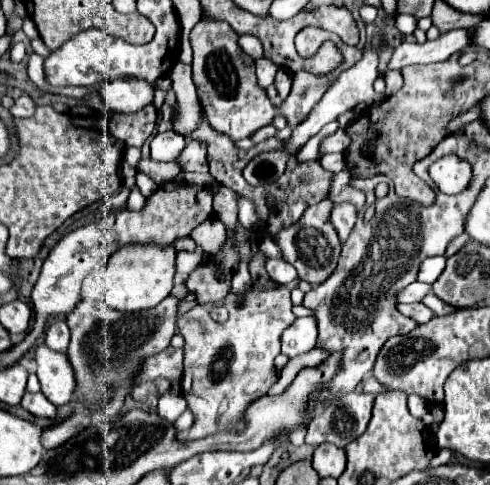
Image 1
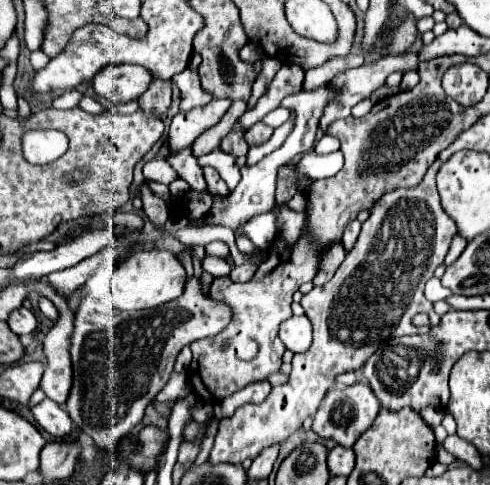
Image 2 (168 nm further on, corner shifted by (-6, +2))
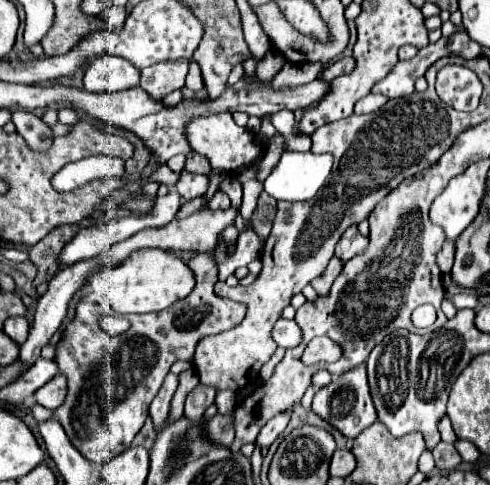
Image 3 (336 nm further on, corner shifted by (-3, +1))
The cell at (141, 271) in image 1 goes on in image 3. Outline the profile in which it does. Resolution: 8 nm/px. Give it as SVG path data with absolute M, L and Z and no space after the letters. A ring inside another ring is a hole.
M137 250L109 272L95 278L99 294L113 306L117 314L145 314L161 312L177 300L191 294L195 286L193 270L169 250Z

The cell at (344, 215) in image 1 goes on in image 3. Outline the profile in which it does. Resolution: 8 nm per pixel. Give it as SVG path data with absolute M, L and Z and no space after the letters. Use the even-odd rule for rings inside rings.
M349 226L349 228L343 232L341 240L337 242L335 256L341 258L343 262L347 262L347 260L351 260L353 256L363 254L365 250L367 250L367 238L359 234L357 226Z

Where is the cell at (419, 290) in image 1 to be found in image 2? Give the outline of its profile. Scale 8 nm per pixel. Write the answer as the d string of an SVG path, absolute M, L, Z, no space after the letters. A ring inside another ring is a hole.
M432 277L432 279L428 281L426 289L424 289L424 295L426 295L428 301L442 301L442 299L450 297L452 293L446 291L446 289L440 285L440 279L438 279L438 277Z

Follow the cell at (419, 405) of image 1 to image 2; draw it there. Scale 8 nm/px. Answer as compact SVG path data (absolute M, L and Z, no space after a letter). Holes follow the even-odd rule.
M426 405L426 407L422 407L420 409L420 417L434 429L434 427L438 427L440 425L440 421L442 421L442 409L438 409L438 407L432 407L432 405Z

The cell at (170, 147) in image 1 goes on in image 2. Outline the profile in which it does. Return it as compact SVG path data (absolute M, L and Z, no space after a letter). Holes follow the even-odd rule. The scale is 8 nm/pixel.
M192 147L180 149L180 153L172 153L172 157L164 157L164 159L172 169L176 169L176 173L190 185L192 191L204 193L208 189L202 177L202 167L196 163L196 157L192 155Z

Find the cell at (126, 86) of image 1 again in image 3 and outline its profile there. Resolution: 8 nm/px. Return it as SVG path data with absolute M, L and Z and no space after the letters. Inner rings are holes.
M115 54L93 58L85 68L83 86L87 92L119 92L139 86L139 70Z

